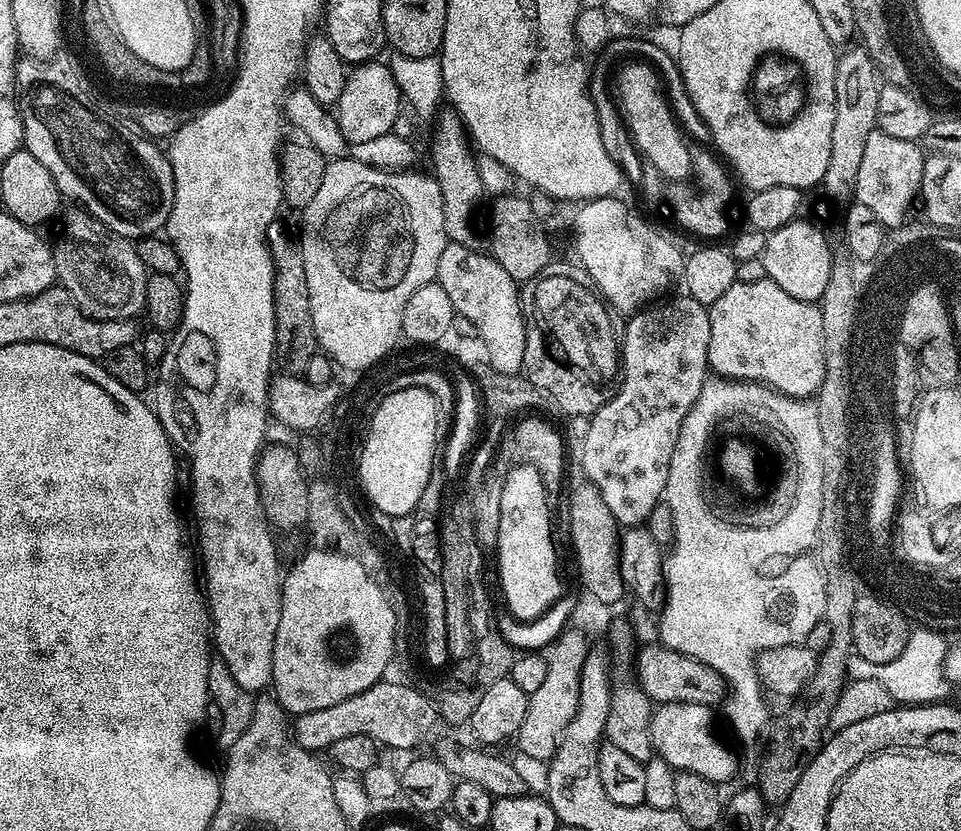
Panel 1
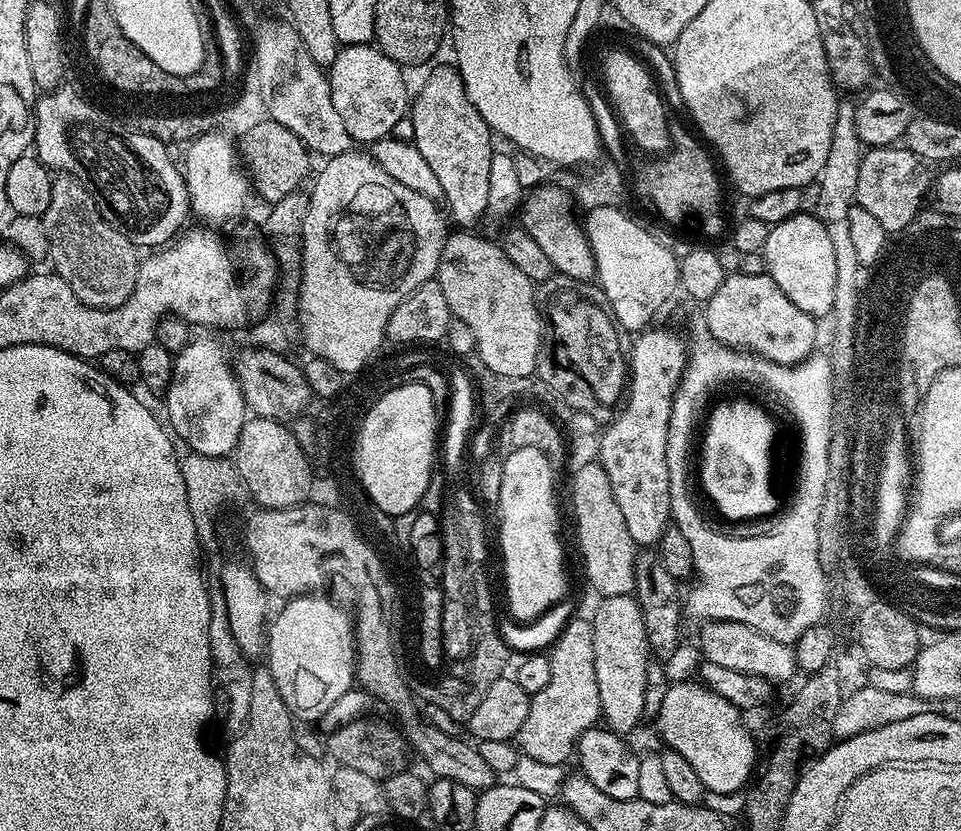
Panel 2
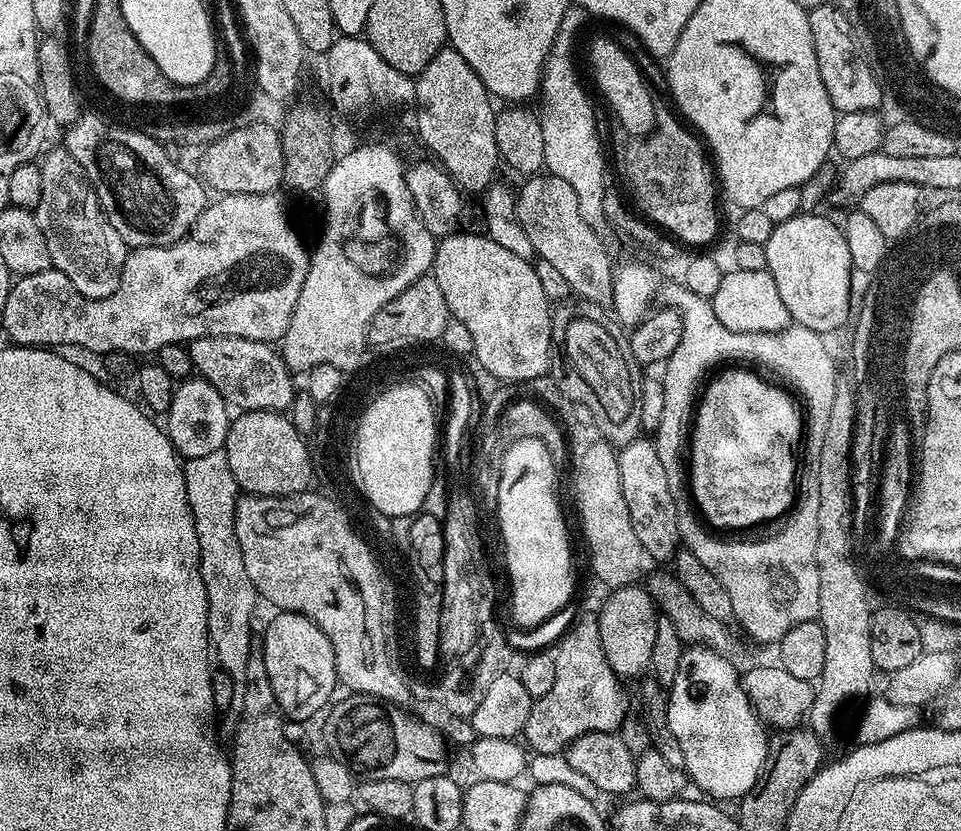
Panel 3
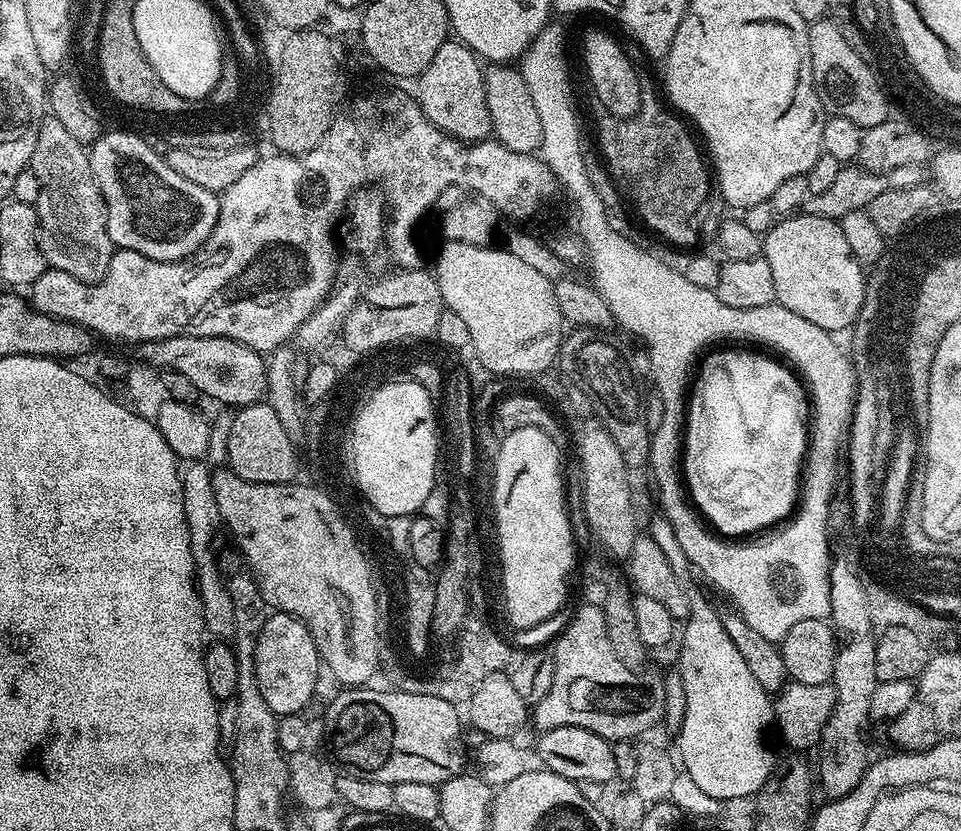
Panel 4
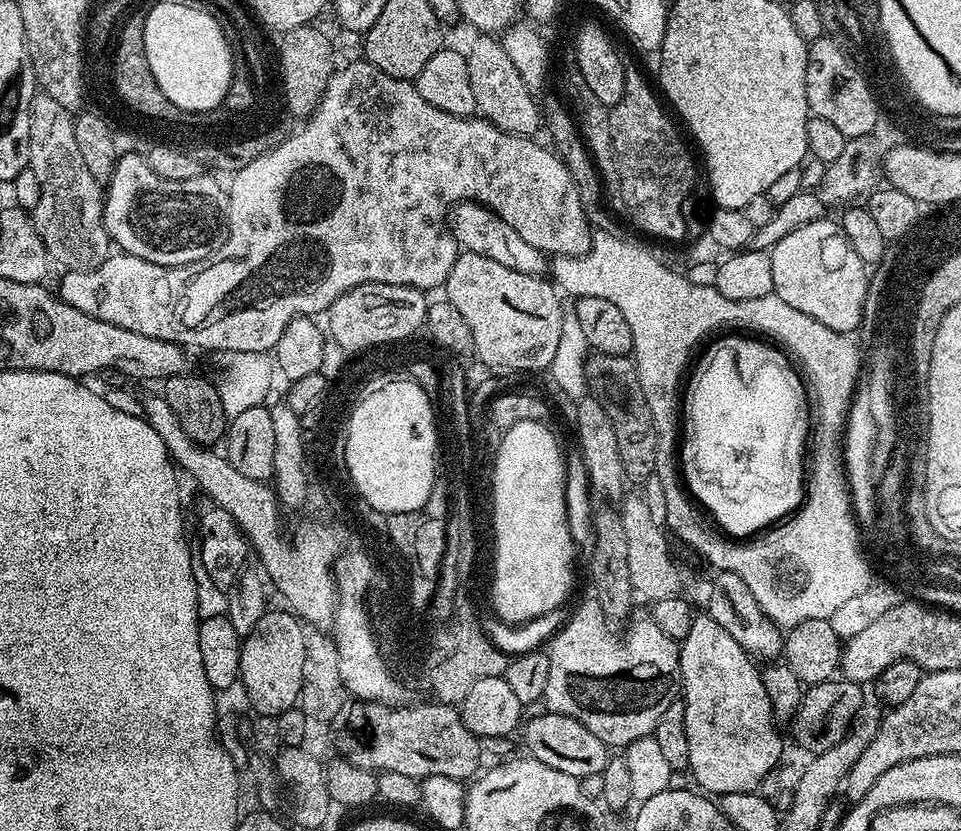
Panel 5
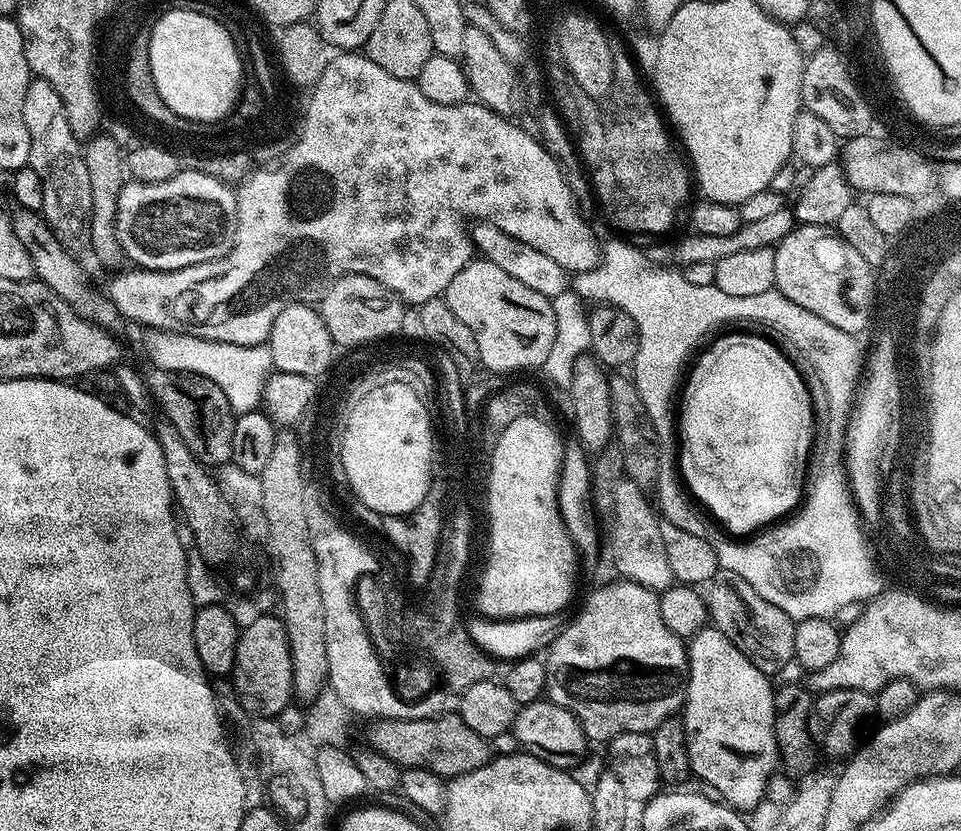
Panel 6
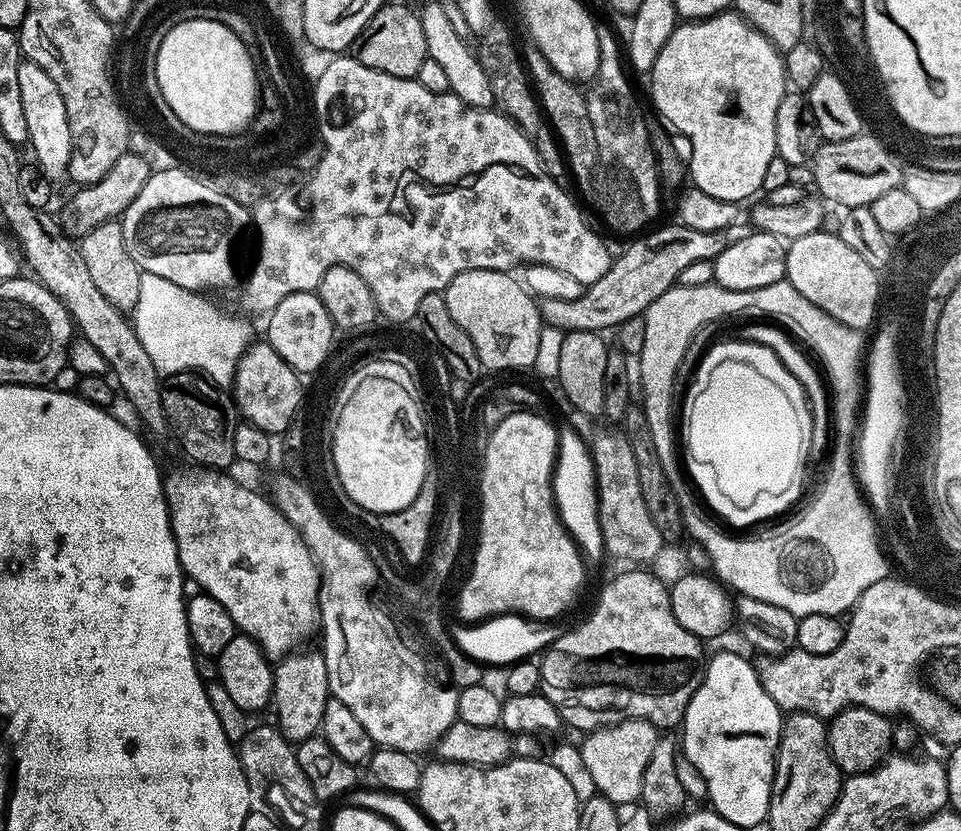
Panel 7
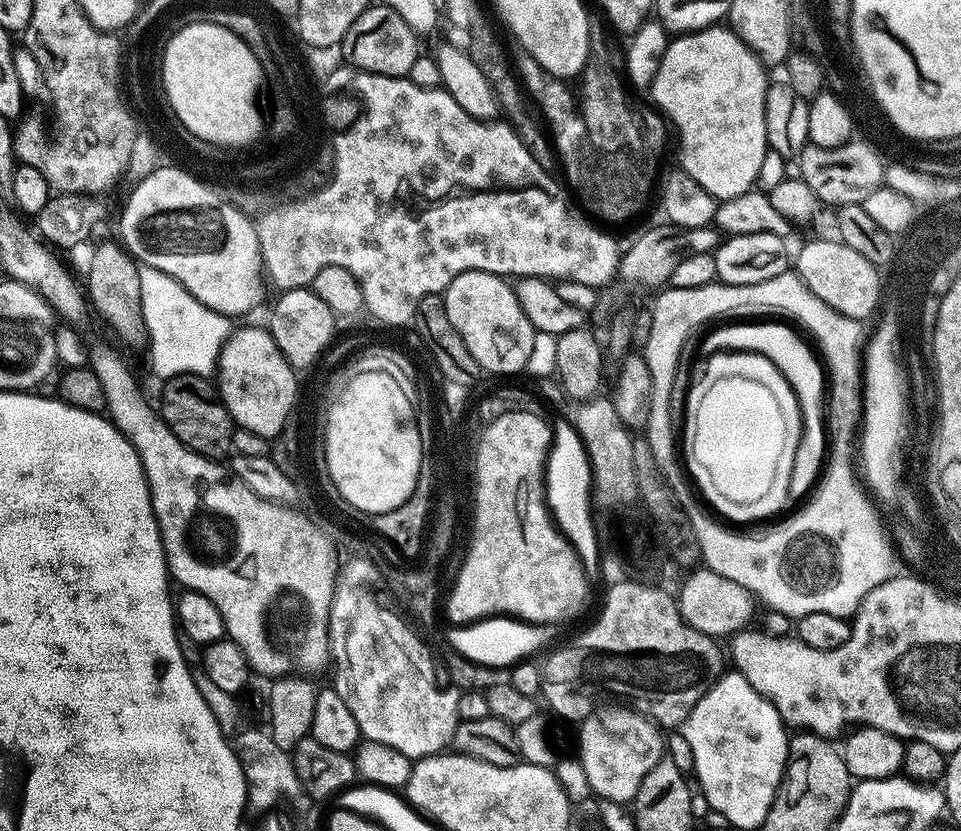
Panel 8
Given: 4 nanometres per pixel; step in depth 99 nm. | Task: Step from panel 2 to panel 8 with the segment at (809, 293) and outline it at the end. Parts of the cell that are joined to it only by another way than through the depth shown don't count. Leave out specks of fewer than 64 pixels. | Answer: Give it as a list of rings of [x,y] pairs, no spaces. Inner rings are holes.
[[[839,239],[812,240],[800,253],[794,256],[794,271],[806,282],[826,306],[846,314],[846,318],[867,321],[867,316],[881,307],[882,276],[877,265],[871,264],[858,250],[841,244]]]

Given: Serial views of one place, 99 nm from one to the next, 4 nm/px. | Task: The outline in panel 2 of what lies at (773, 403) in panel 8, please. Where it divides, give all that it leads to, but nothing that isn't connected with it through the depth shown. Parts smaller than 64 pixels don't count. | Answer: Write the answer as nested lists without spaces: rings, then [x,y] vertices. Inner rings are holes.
[[[732,400],[714,408],[706,416],[708,429],[704,432],[704,453],[700,456],[700,484],[705,494],[728,520],[752,520],[755,516],[770,515],[776,508],[776,488],[772,485],[772,443],[776,440],[776,428],[771,418],[748,400]]]

